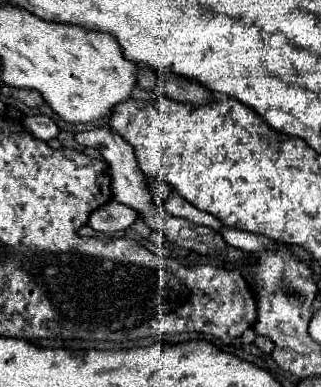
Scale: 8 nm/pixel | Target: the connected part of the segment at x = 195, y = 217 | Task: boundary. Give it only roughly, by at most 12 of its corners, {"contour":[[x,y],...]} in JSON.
{"contour":[[174,189],[164,203],[168,215],[218,231],[222,223],[194,209]]}

